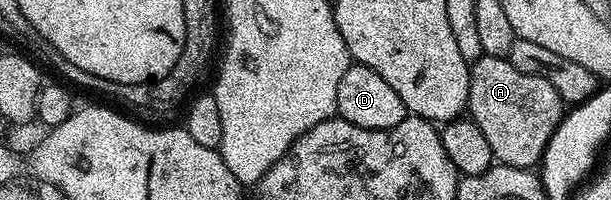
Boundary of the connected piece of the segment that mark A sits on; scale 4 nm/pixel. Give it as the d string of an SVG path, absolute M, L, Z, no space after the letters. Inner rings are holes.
M483 55L470 67L468 116L488 139L488 147L492 147L492 155L497 164L534 169L541 162L556 127L562 122L564 102L560 99L556 87L548 83L548 79L540 79L540 75L528 75L512 67L512 63L505 57Z

